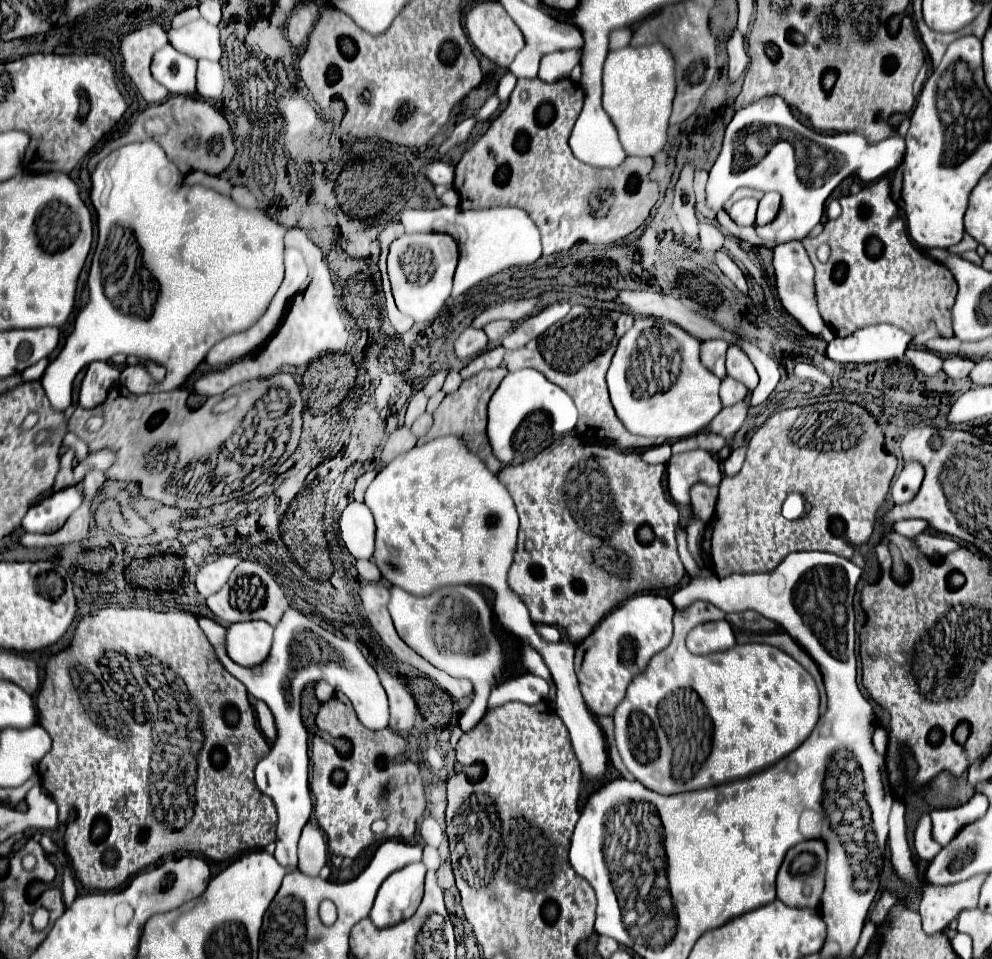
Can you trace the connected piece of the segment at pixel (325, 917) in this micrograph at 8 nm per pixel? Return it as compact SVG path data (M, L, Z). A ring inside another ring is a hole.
M321 902L319 916L321 916L323 924L335 924L335 920L337 920L337 910L335 910L335 904L333 904L333 902Z

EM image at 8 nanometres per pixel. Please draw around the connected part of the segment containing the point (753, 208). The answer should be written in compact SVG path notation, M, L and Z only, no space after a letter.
M743 198L737 200L731 208L729 214L739 226L751 226L755 224L755 212L757 212L757 200L755 198Z

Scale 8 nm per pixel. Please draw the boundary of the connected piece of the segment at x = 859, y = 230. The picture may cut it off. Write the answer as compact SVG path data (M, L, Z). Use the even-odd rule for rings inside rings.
M887 178L867 184L861 192L849 194L839 198L841 202L841 216L837 220L825 222L823 232L817 238L805 238L803 246L809 252L809 258L815 266L815 294L821 318L833 326L837 336L847 336L865 324L877 322L891 322L903 328L909 334L919 334L927 330L931 324L939 330L941 336L953 336L951 328L951 306L957 294L957 282L951 272L937 262L917 262L917 248L909 240L905 232L905 218L899 214L897 204L887 194ZM819 244L831 246L831 256L827 262L819 262L815 250Z

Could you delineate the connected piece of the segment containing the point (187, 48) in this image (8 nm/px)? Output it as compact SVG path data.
M199 18L195 22L185 24L183 28L175 30L173 28L173 20L171 30L169 30L169 42L183 54L193 56L197 60L207 58L207 60L215 60L219 62L223 56L223 48L221 48L221 34L219 28L209 24L207 20Z

